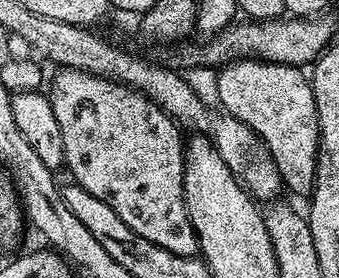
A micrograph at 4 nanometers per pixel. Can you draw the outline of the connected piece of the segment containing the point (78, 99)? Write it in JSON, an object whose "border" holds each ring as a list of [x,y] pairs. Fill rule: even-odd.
{"border":[[[63,68],[55,71],[54,85],[48,88],[48,95],[52,102],[52,110],[56,110],[56,122],[60,122],[60,134],[64,138],[64,154],[66,155],[65,167],[70,168],[73,183],[88,190],[93,197],[100,199],[105,205],[110,206],[112,210],[120,216],[121,221],[127,224],[141,238],[146,238],[154,242],[156,246],[163,247],[164,250],[171,251],[172,254],[182,256],[193,256],[198,252],[198,239],[194,233],[192,222],[186,213],[186,203],[184,202],[184,162],[186,154],[184,151],[184,136],[174,120],[164,110],[160,110],[144,95],[143,92],[137,92],[126,84],[120,84],[116,80],[105,80],[103,76],[93,76],[90,72],[81,72],[75,68]]]}

